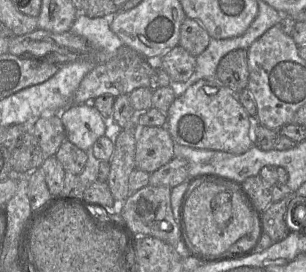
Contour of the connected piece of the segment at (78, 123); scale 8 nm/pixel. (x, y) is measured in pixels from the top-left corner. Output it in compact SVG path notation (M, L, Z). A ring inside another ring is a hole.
M91 103L73 105L60 114L60 119L66 131L67 140L86 153L92 153L93 144L102 136L106 136L115 143L119 128L110 119L105 119L99 110Z

